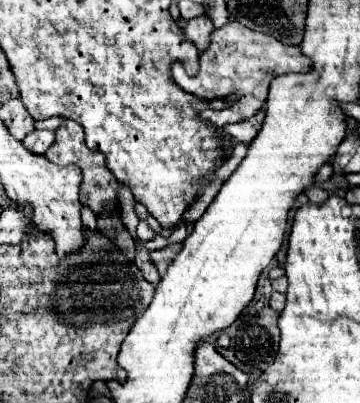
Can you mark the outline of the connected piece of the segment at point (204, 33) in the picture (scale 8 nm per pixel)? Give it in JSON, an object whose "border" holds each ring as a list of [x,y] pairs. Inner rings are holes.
{"border":[[[198,16],[198,18],[192,18],[188,20],[186,28],[184,28],[184,34],[196,44],[196,48],[200,52],[204,52],[210,44],[210,32],[214,30],[212,22],[208,16]]]}

